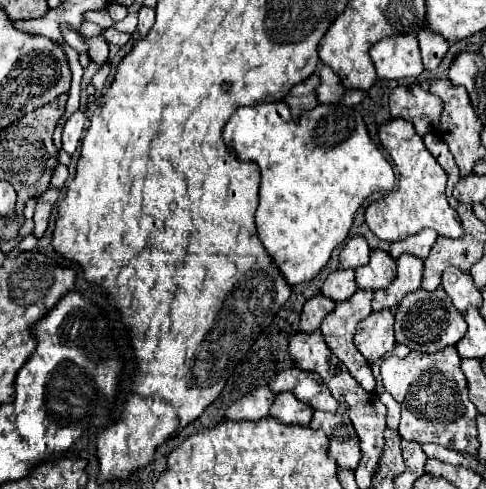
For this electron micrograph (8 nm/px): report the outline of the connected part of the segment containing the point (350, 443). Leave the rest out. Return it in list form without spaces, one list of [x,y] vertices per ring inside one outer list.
[[[315,411],[309,427],[325,431],[329,439],[329,457],[333,457],[339,467],[351,471],[357,469],[357,463],[361,461],[361,447],[347,415]]]

